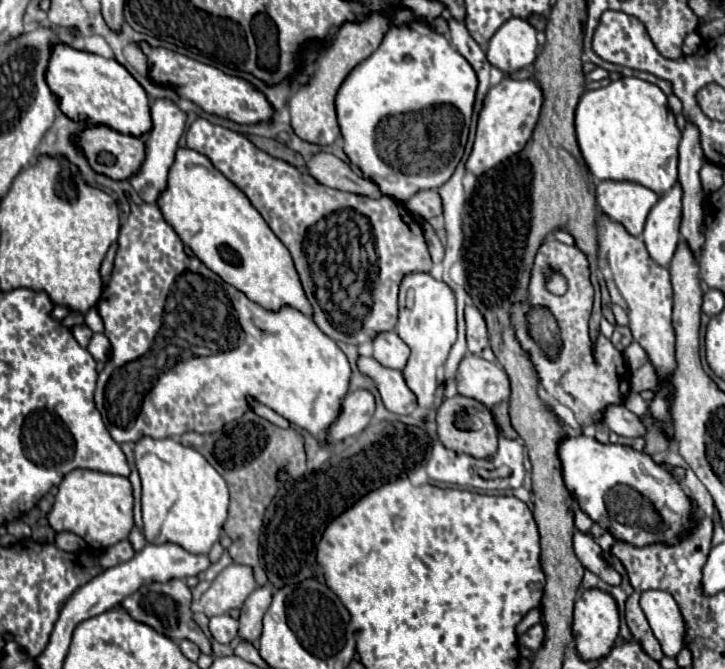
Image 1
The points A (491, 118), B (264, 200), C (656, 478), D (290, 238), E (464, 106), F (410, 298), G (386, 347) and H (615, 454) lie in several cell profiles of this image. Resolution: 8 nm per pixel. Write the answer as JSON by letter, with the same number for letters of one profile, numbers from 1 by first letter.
{"A":1,"B":2,"C":3,"D":2,"E":4,"F":5,"G":6,"H":3}

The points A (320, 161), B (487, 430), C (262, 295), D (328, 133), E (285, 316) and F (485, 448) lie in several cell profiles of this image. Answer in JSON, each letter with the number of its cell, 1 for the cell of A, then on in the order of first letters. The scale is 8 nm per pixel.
{"A":1,"B":2,"C":3,"D":4,"E":5,"F":2}

